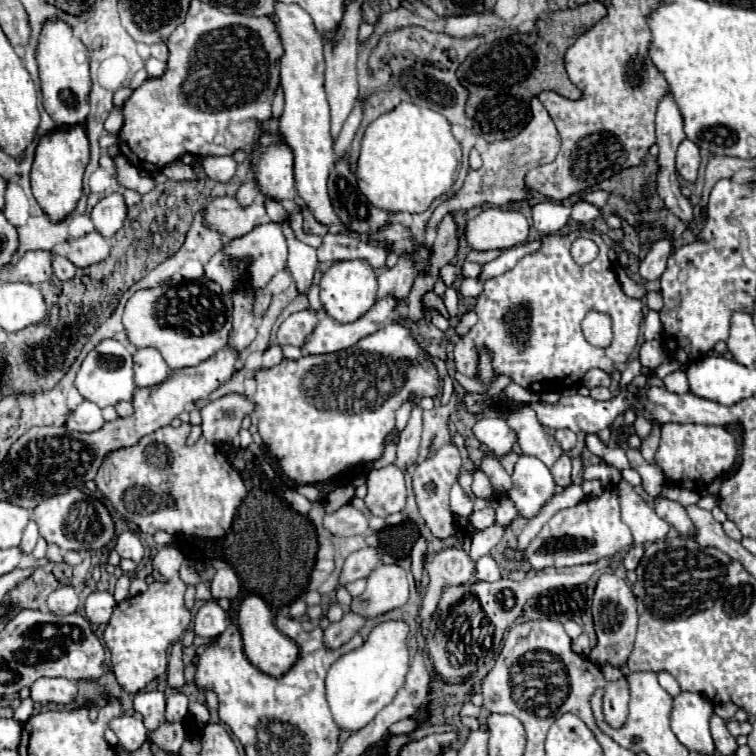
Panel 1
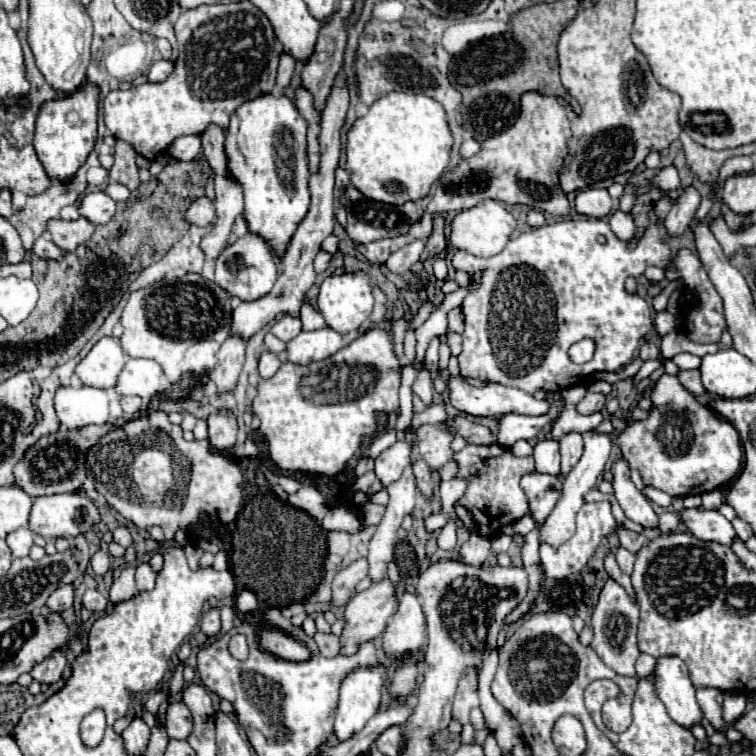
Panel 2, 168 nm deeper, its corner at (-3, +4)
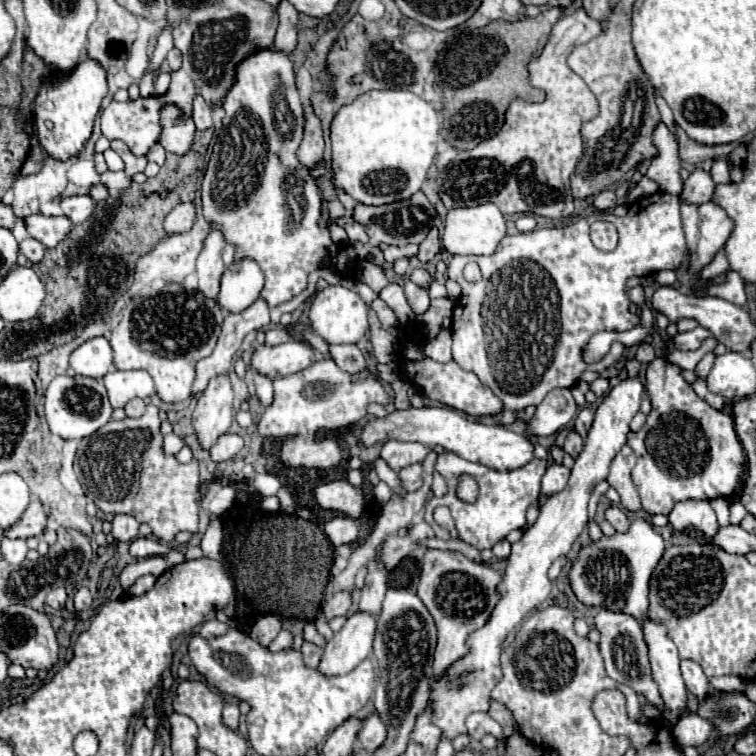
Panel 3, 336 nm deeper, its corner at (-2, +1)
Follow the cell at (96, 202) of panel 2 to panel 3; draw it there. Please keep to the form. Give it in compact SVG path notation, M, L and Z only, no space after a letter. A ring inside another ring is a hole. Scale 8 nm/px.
M82 195L82 197L64 197L60 201L60 207L64 211L64 215L74 223L82 223L86 221L86 217L90 217L90 213L94 211L94 199L90 195Z

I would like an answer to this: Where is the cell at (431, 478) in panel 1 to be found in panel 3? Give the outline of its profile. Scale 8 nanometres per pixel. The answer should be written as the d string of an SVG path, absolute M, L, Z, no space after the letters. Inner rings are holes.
M414 463L414 465L402 467L398 471L398 477L402 481L404 491L414 491L414 489L418 489L422 485L422 465L420 463Z

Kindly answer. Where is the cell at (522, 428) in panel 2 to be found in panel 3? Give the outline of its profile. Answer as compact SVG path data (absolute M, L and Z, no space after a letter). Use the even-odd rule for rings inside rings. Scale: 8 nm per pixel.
M552 389L544 401L536 407L536 415L528 421L532 435L554 435L574 421L578 405L570 389Z

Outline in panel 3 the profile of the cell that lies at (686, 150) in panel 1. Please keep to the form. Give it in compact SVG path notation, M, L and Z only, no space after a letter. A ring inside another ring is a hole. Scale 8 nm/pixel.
M728 271L726 285L702 285L702 295L718 295L734 305L740 305L740 307L746 305L744 281L734 271Z

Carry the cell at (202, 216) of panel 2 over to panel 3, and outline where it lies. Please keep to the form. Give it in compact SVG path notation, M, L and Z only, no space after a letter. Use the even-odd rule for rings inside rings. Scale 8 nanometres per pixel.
M194 203L176 205L164 219L166 233L184 233L190 231L190 225L194 225Z

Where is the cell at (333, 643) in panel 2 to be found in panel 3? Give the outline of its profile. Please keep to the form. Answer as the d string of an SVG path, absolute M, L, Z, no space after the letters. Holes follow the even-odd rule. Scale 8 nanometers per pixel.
M304 643L300 653L302 653L302 659L304 659L306 667L312 667L312 669L318 667L318 661L322 657L322 649L320 647L316 647L314 643Z

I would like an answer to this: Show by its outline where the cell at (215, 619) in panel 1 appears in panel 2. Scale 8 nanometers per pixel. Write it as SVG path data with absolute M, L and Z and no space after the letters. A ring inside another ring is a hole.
M209 608L203 618L201 618L201 630L207 636L213 636L221 630L221 620L219 620L219 608Z

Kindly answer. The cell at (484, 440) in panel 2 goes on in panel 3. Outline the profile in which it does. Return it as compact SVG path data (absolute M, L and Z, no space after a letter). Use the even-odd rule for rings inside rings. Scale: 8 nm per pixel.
M408 407L404 411L396 409L386 417L370 419L360 431L360 443L364 447L372 447L386 439L418 441L430 447L442 445L444 449L454 451L466 461L486 465L496 471L512 471L534 459L534 443L528 435L518 435L502 425L484 425L478 421L470 421L452 407Z

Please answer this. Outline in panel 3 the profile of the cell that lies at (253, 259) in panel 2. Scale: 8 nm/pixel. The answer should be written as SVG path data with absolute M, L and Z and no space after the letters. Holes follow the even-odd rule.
M254 261L232 263L222 277L218 303L230 313L240 313L260 297L262 285L264 277Z

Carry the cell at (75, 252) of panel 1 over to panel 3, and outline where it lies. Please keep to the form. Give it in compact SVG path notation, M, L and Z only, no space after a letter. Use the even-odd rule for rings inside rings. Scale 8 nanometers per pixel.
M30 215L24 219L26 231L30 237L38 239L44 247L54 247L66 237L66 233L72 229L72 221L66 221L66 217L46 217L46 215Z

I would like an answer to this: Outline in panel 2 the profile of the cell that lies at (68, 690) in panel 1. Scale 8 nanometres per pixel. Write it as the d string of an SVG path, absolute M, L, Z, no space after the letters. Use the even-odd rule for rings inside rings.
M57 650L51 658L47 658L47 662L41 662L39 666L35 666L35 670L31 670L31 676L39 684L55 684L57 680L61 680L65 666L67 664L65 664L63 650Z

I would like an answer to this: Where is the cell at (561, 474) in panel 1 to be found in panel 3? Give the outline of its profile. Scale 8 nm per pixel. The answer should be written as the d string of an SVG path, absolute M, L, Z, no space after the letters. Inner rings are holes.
M570 431L570 433L566 435L564 451L566 451L566 453L570 453L570 455L576 459L576 457L578 457L578 453L582 451L582 447L584 447L584 441L582 441L582 437L578 437L578 433L576 433L576 431Z

